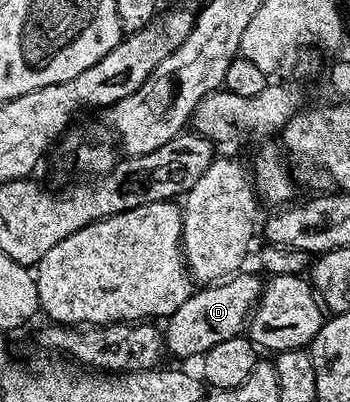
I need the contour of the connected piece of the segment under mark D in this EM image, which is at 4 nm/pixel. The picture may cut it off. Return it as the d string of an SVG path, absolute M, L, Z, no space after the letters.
M241 271L219 283L193 291L190 299L186 299L186 303L182 303L182 307L178 307L178 311L167 318L165 325L168 326L163 326L162 336L169 354L172 352L176 357L199 358L210 351L210 347L245 332L262 292L262 281L248 272Z

